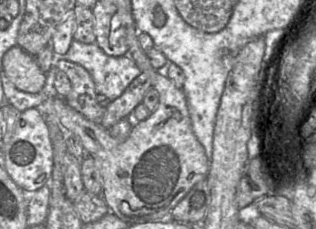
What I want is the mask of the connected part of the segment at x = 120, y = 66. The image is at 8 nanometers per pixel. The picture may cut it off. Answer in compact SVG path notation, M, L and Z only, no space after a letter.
M73 40L63 58L83 66L93 78L96 93L107 96L111 101L121 96L130 83L142 72L129 56L107 55L96 43L87 44Z

